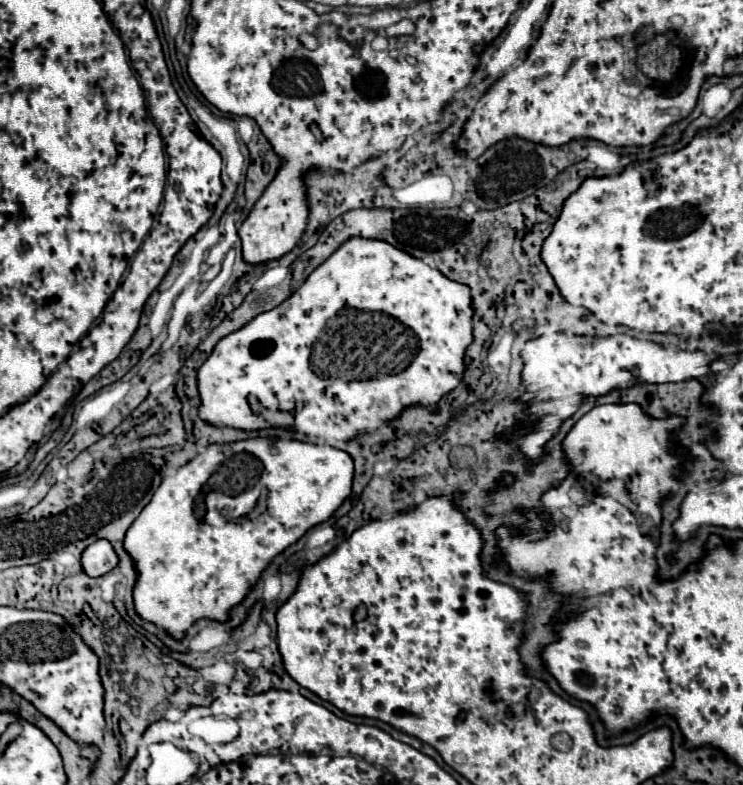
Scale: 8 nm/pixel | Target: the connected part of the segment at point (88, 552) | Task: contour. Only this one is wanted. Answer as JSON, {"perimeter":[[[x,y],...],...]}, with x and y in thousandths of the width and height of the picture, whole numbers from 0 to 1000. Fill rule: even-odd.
{"perimeter":[[[131,687],[112,702],[109,717],[120,735],[136,735],[160,717],[160,710],[144,687]]]}

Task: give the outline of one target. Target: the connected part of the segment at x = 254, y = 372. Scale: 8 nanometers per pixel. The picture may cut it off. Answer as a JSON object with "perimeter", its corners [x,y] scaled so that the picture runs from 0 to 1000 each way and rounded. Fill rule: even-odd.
{"perimeter":[[[470,304],[443,330],[437,330],[386,383],[381,383],[376,391],[370,391],[370,394],[365,394],[359,399],[346,401],[327,419],[306,427],[303,432],[297,432],[292,437],[292,442],[287,445],[281,457],[271,465],[268,478],[265,478],[265,483],[268,483],[268,503],[271,503],[268,531],[273,536],[279,536],[279,539],[287,539],[287,541],[306,541],[306,544],[316,544],[316,546],[327,546],[327,549],[354,546],[354,531],[346,529],[335,518],[335,503],[343,503],[346,511],[354,518],[367,521],[367,524],[397,526],[400,513],[405,513],[410,526],[413,526],[410,529],[413,531],[410,552],[416,557],[437,562],[437,564],[456,562],[456,559],[464,562],[464,559],[478,557],[480,552],[505,549],[515,536],[532,534],[548,516],[564,516],[564,513],[567,516],[585,516],[596,503],[602,503],[607,496],[612,496],[618,490],[618,485],[623,480],[623,473],[626,473],[626,465],[623,465],[626,445],[637,434],[634,406],[637,406],[637,394],[634,394],[631,366],[602,355],[585,340],[572,338],[567,330],[559,330],[559,327],[548,325],[545,320],[532,317],[529,312],[524,312],[518,307]]]}

